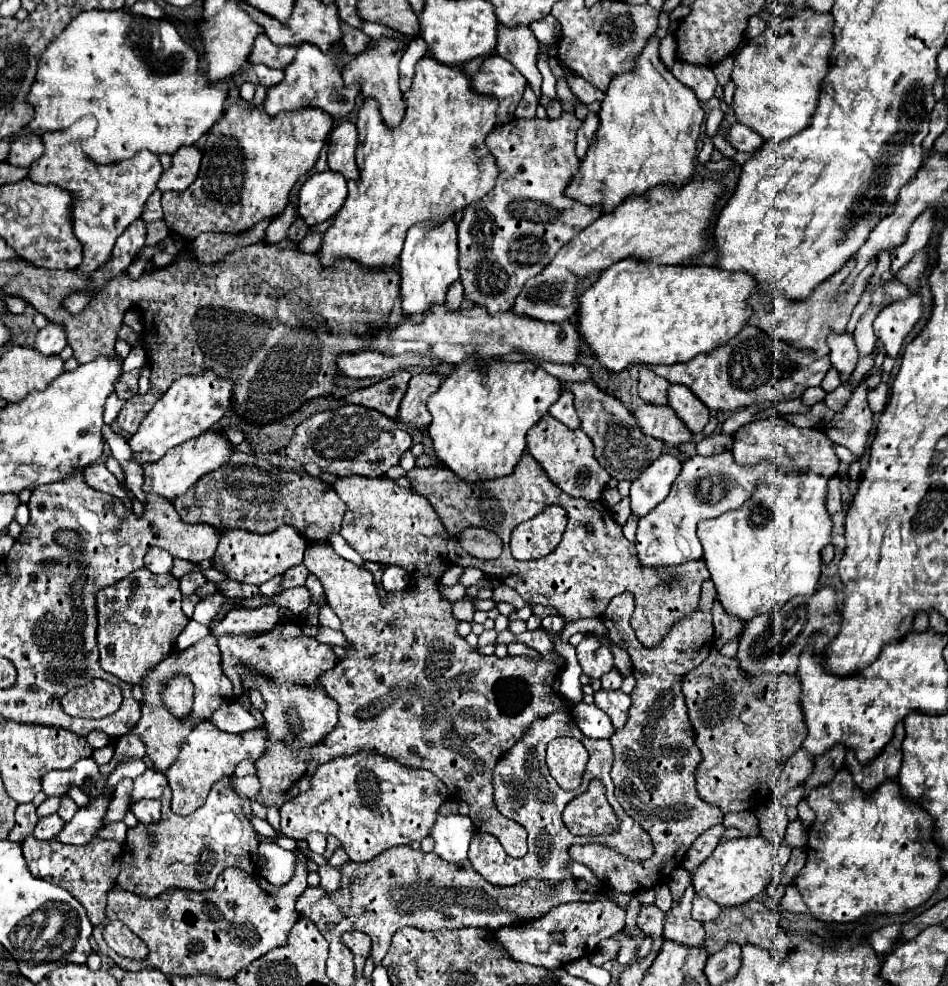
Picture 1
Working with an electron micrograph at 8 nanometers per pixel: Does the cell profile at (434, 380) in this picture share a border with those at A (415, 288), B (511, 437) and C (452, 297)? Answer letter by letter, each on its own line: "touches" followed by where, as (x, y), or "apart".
A: apart
B: touches (427, 406)
C: apart

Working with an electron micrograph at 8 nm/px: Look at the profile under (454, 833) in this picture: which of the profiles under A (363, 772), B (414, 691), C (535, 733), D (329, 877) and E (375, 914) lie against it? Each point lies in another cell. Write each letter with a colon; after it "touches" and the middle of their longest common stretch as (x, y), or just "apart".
A: touches (435, 823)
B: touches (472, 822)
C: touches (469, 844)
D: apart
E: touches (447, 861)

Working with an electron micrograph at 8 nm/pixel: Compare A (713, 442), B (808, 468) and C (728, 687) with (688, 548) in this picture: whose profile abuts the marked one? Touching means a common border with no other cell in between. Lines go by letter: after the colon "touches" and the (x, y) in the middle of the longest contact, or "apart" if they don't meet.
A: touches (713, 453)
B: touches (743, 502)
C: apart

